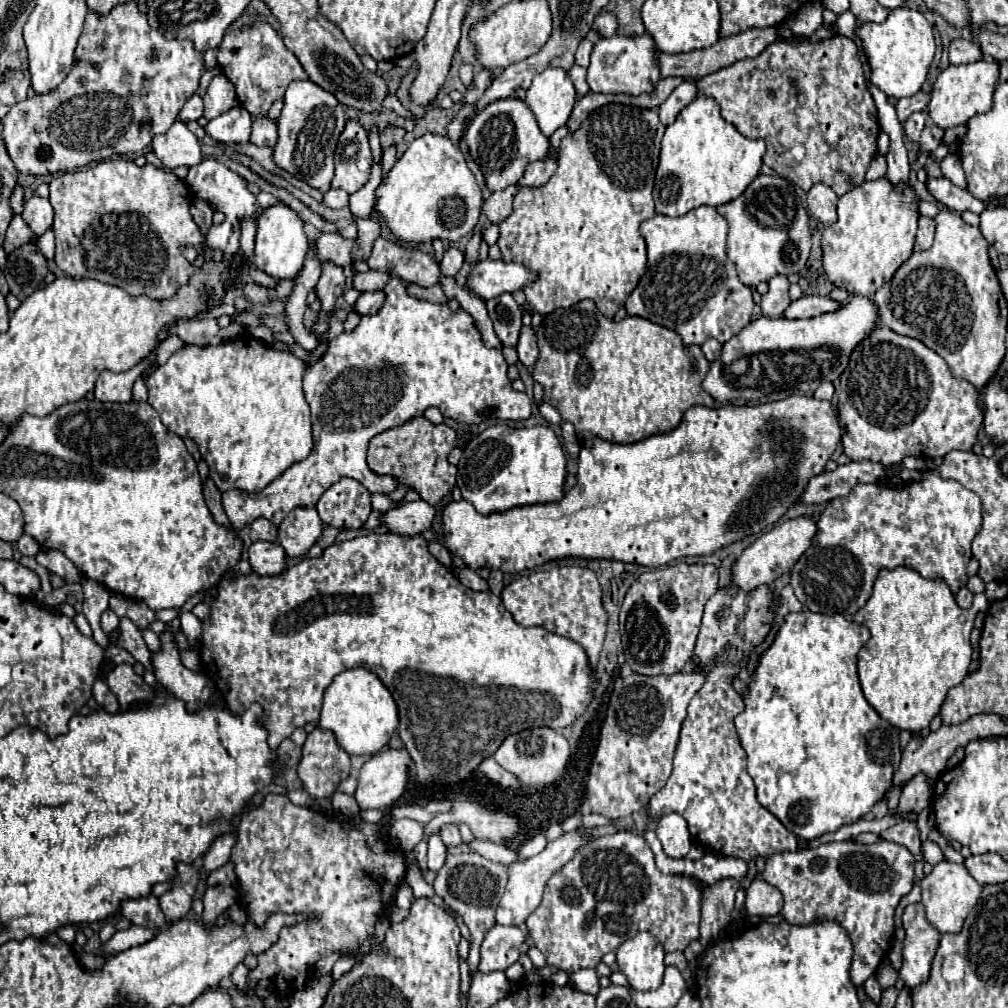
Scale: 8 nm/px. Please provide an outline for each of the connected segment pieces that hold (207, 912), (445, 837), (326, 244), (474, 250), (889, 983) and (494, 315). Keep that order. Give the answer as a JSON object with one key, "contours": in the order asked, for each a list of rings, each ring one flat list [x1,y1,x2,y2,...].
{"contours":[[[208,886,202,900,204,900,204,912,200,920,206,928,210,928,214,926,216,918,236,902,236,890,230,890,228,886]],[[446,824,442,826,442,832,440,832,440,838,446,846,460,846,462,844,462,838,460,838,460,832,458,832,458,826,456,824]],[[322,234,316,240,316,258,320,262,332,262,340,264,342,268,348,266,350,260,350,250,354,246,354,240,346,240,340,234]],[[474,230,474,234,470,236,470,240,468,240,468,244,466,244,466,260,470,260,472,264,478,262,480,242,482,242,482,232,480,232,480,230]],[[884,962,884,964,880,964,880,968,876,970,876,980,878,980,878,984,880,984,880,988,882,990,886,990,886,988,892,988,894,984,896,984,896,980,898,980,898,972,888,964,888,962]],[[502,294,498,298,486,300,488,316,494,324,496,336,502,340,502,344,508,348,516,348,520,328,522,328,522,308,516,304,512,294]]]}

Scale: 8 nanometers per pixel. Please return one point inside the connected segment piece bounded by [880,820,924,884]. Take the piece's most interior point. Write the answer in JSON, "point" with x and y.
{"point":[905,832]}

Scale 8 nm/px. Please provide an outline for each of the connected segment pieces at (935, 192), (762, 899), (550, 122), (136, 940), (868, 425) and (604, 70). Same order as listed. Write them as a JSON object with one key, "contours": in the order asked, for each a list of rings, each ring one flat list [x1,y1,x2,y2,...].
{"contours":[[[928,178,926,186,930,190,930,194,942,202,944,206,948,206,954,212,964,212,970,210,974,214,980,214,986,208,984,202,980,202,978,198,970,196,968,190,962,190,958,186,954,186,948,178]],[[754,880,750,884,750,890,746,892,746,914,748,916,774,916,782,910,782,894,776,886]],[[546,68,534,76,524,102,536,116,540,132,550,138,560,126,568,122,576,102,576,90,566,70]],[[130,926,128,930,122,930,122,932,116,932,114,938,110,938,106,944,104,944,104,952,102,956,110,956,112,950,114,952,122,952,122,950,128,950,128,948,134,948,138,944,144,944,148,940,154,938,154,932,150,928,142,928,142,926]],[[878,326,850,356,846,372,840,376,838,416,842,422,844,454,856,462,874,460,886,466,898,464,906,456,930,458,946,456,950,450,972,450,978,430,984,422,980,392,966,380,950,374,948,364,916,338,896,334]],[[616,34,612,38,600,38,594,44,594,50,590,54,588,74,586,74,586,82,592,92,638,96,642,92,650,92,650,88,654,88,658,80,660,80,660,72,658,72,658,64,654,64,654,44,648,34,640,38]]]}

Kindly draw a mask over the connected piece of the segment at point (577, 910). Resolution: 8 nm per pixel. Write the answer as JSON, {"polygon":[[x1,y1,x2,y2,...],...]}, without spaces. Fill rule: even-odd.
{"polygon":[[614,832,602,838,594,838,580,846,570,862,552,874,544,888,540,906,528,916,526,926,538,950,546,956,546,962,568,974,582,968,596,968,604,954,616,950,638,930,654,934,666,952,684,950,692,940,698,940,702,908,702,888,692,876,662,874,654,864,654,854,646,840,634,832]]}

